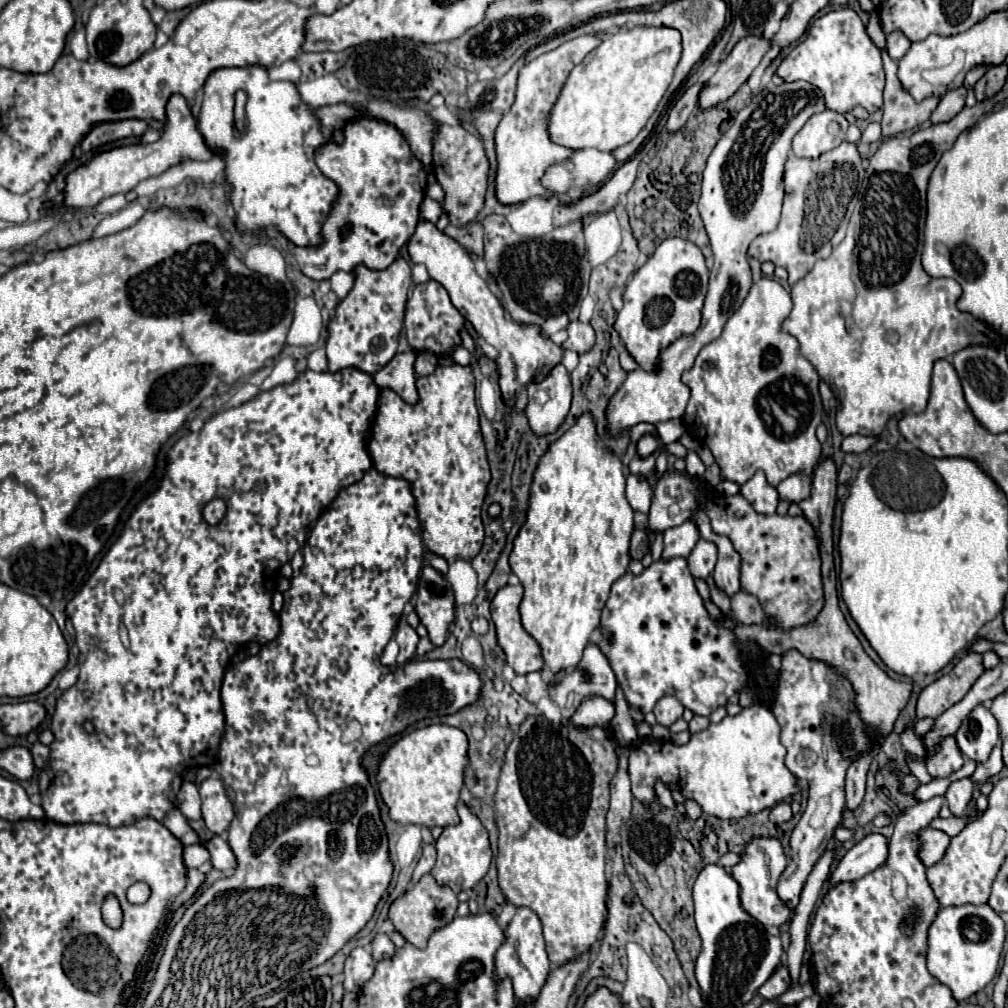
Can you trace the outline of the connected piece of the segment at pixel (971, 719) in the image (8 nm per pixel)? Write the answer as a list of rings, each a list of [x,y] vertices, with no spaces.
[[[978,705],[960,725],[954,735],[958,749],[962,755],[976,763],[984,763],[988,759],[992,747],[998,743],[998,723],[994,715],[984,707]]]

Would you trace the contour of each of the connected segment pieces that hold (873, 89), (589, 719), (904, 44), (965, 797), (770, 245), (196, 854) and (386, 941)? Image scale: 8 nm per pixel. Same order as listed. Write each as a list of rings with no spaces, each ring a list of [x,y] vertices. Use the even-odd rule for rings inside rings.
[[[850,7],[818,17],[810,27],[808,37],[798,43],[786,59],[782,59],[776,73],[784,81],[802,79],[814,83],[822,91],[826,107],[838,113],[846,113],[854,105],[862,105],[868,113],[874,113],[882,103],[884,71],[880,49],[872,43],[864,23]]]
[[[592,697],[592,699],[584,699],[582,705],[578,707],[578,711],[572,715],[574,725],[582,725],[582,727],[606,727],[614,717],[614,705],[602,697]]]
[[[894,31],[886,37],[886,49],[888,49],[888,55],[898,61],[900,57],[904,57],[904,53],[910,49],[910,41],[900,33],[900,31]]]
[[[968,777],[956,781],[948,787],[948,791],[946,791],[948,807],[956,817],[966,817],[968,805],[970,805],[970,799],[972,799],[972,789],[974,789],[974,783]]]
[[[842,143],[840,147],[820,155],[818,159],[798,159],[798,157],[790,155],[786,161],[786,173],[784,173],[786,195],[784,195],[784,205],[782,205],[782,219],[774,231],[758,235],[752,241],[752,245],[748,249],[750,257],[758,259],[760,263],[772,261],[774,265],[788,269],[790,285],[800,281],[814,267],[816,259],[826,259],[832,253],[832,249],[844,239],[846,225],[848,225],[848,203],[850,203],[850,199],[856,191],[856,183],[858,183],[858,179],[862,179],[862,175],[864,175],[864,167],[862,167],[862,159],[860,159],[854,143]]]
[[[196,843],[196,845],[188,845],[183,852],[183,860],[187,869],[190,868],[199,868],[202,863],[206,863],[210,859],[210,855],[208,855],[208,849],[204,847],[204,845],[200,845],[200,843]]]
[[[378,933],[372,941],[372,957],[374,961],[382,961],[382,959],[390,959],[394,955],[396,947],[390,941],[390,937],[386,933]]]

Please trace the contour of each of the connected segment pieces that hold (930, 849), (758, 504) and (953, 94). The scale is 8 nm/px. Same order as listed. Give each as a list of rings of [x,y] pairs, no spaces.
[[[928,827],[926,831],[922,831],[920,839],[922,839],[920,859],[922,859],[922,863],[926,867],[936,865],[944,857],[944,853],[946,853],[946,849],[950,845],[950,837],[944,835],[944,831],[936,831],[932,827]]]
[[[756,471],[756,475],[740,487],[740,495],[744,495],[744,499],[748,499],[748,503],[752,503],[752,507],[762,515],[774,515],[780,501],[776,489],[766,483],[766,475],[762,471]]]
[[[958,87],[952,89],[944,95],[944,99],[940,101],[940,105],[936,107],[936,111],[932,113],[932,123],[944,123],[950,121],[952,117],[956,117],[962,109],[964,109],[964,99],[966,99],[966,89]]]

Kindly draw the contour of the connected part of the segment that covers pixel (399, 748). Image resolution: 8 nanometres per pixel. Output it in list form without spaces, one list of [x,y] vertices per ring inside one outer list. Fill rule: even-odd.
[[[428,725],[424,729],[416,729],[394,743],[384,755],[376,781],[384,803],[390,809],[390,817],[396,823],[416,823],[426,827],[448,827],[458,823],[456,805],[460,799],[460,791],[464,787],[464,771],[468,767],[468,737],[462,729],[450,725]]]

